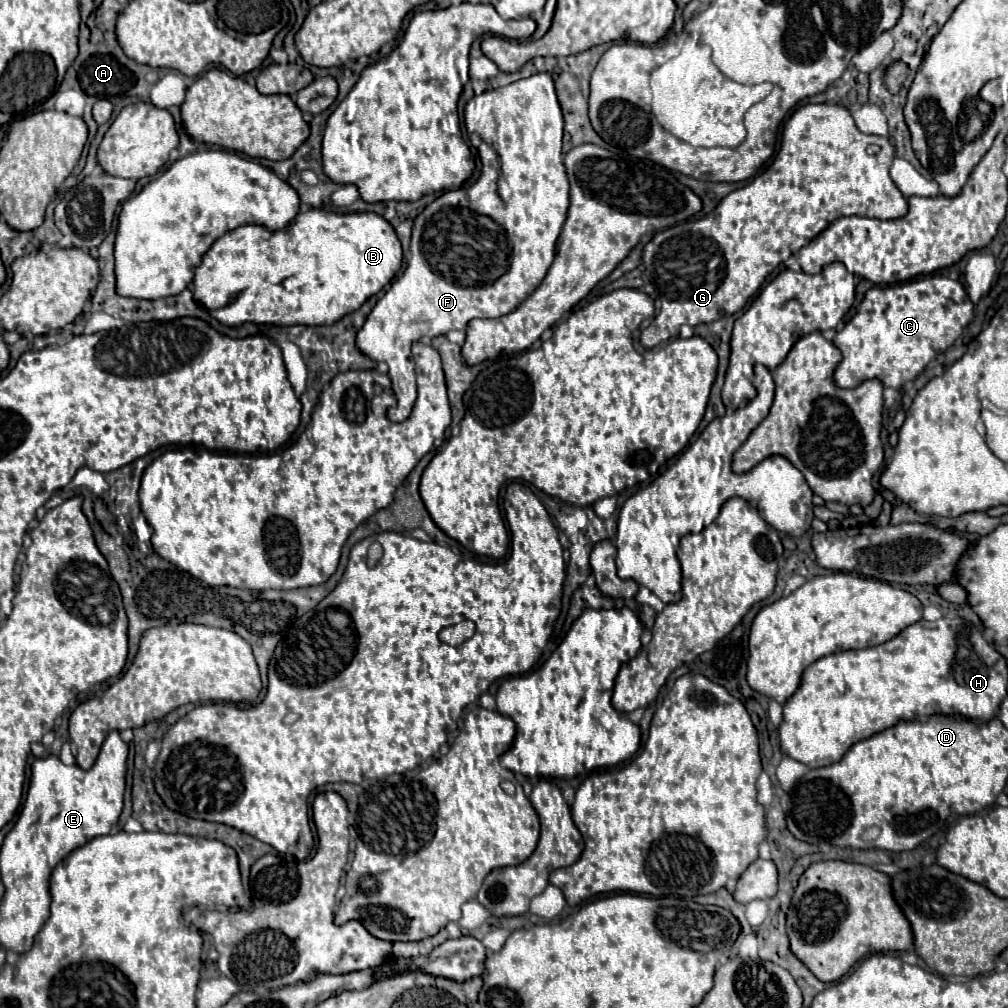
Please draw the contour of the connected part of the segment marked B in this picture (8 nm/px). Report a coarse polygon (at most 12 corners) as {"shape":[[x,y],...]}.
{"shape":[[376,213],[228,231],[192,293],[228,327],[334,325],[402,267]]}

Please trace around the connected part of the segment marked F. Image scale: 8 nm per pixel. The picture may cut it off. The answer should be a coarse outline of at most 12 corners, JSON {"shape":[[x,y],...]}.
{"shape":[[548,73],[468,101],[482,175],[414,221],[358,331],[416,401],[410,345],[514,311],[568,211]]}

